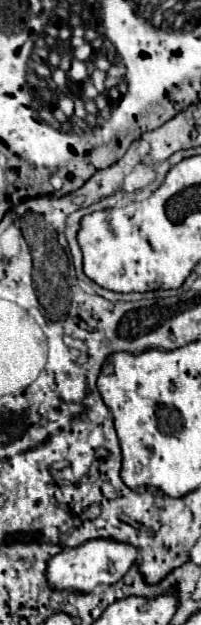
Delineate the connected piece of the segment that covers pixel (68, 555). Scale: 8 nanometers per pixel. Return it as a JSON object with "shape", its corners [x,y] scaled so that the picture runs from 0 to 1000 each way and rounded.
{"shape":[[[443,862],[393,875],[313,878],[264,894],[244,894],[234,926],[254,939],[353,942],[353,946],[463,946],[483,936],[562,936],[582,933],[642,907],[672,901],[692,878],[582,866],[582,862]]]}

